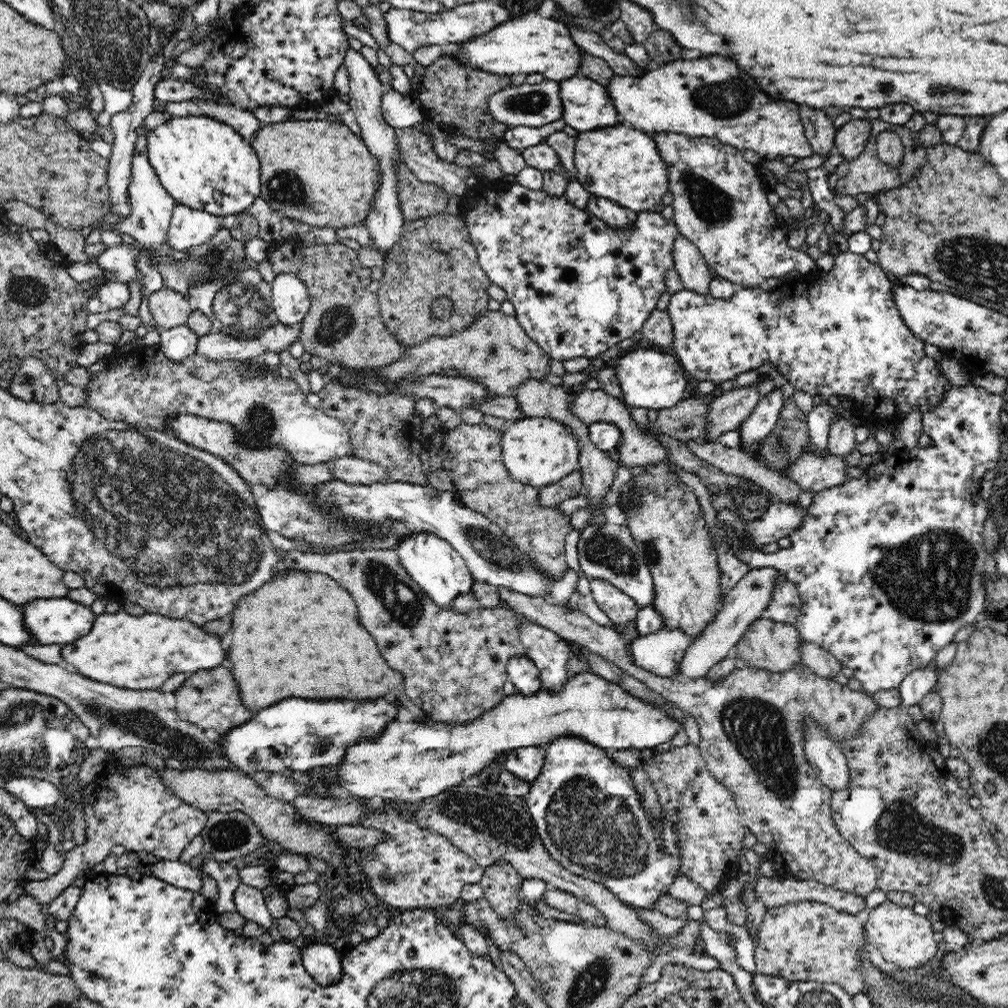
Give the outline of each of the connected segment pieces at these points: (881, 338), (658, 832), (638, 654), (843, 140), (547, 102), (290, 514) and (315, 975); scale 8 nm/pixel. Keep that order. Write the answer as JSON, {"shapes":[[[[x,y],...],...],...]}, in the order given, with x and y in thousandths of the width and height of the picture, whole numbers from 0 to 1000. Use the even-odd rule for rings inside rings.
{"shapes":[[[[843,248],[830,251],[827,255],[827,264],[824,269],[819,271],[817,276],[813,276],[804,285],[804,272],[795,272],[792,276],[786,276],[784,272],[774,278],[772,284],[766,289],[756,288],[751,286],[732,286],[730,293],[724,298],[716,298],[708,296],[706,293],[694,293],[687,288],[681,287],[676,290],[671,290],[666,294],[662,307],[663,313],[667,318],[668,323],[668,339],[667,345],[676,358],[677,365],[681,367],[683,373],[690,377],[705,377],[706,379],[718,379],[722,376],[730,376],[733,371],[752,365],[758,359],[766,359],[771,364],[772,369],[775,369],[788,385],[802,389],[807,394],[810,392],[816,393],[817,397],[821,394],[831,394],[832,392],[843,393],[848,402],[848,407],[844,407],[852,413],[853,423],[875,423],[876,420],[889,421],[894,418],[899,411],[905,406],[911,406],[913,411],[921,406],[926,406],[936,394],[938,387],[941,381],[941,377],[934,370],[931,358],[921,354],[917,350],[919,340],[913,337],[896,318],[889,301],[886,299],[885,286],[887,279],[881,277],[881,273],[874,267],[874,264],[865,261],[857,255],[856,252],[849,252]]],[[[553,730],[540,741],[540,761],[518,796],[531,815],[541,843],[558,861],[595,876],[625,902],[649,902],[649,896],[663,887],[663,881],[675,867],[675,838],[669,816],[659,810],[656,820],[645,820],[624,764],[604,752],[602,744],[571,730]]],[[[657,622],[642,631],[634,631],[625,641],[628,659],[657,673],[674,674],[674,662],[688,637],[677,625]]],[[[845,116],[828,131],[829,152],[841,162],[849,158],[858,148],[864,137],[864,119]]],[[[540,78],[536,83],[519,82],[512,84],[507,82],[502,87],[489,91],[484,98],[484,111],[491,121],[498,121],[502,125],[526,125],[534,127],[541,123],[558,118],[559,105],[555,94],[556,84],[554,80]]],[[[330,474],[327,478],[316,479],[308,483],[313,488],[301,490],[299,486],[292,488],[281,483],[267,485],[254,496],[258,518],[264,526],[276,528],[280,532],[292,536],[302,536],[314,542],[338,542],[345,538],[354,538],[358,545],[392,545],[402,532],[423,527],[431,529],[451,544],[460,553],[470,575],[483,577],[491,582],[501,581],[507,586],[523,589],[527,592],[540,593],[544,598],[560,600],[563,595],[570,594],[573,570],[568,564],[559,567],[557,572],[550,574],[532,565],[526,551],[518,549],[500,527],[479,510],[460,503],[451,495],[449,488],[438,487],[427,480],[416,481],[395,478],[371,478],[371,480],[343,480]]],[[[312,935],[298,944],[303,961],[315,976],[325,978],[338,973],[338,948],[330,938]]]]}

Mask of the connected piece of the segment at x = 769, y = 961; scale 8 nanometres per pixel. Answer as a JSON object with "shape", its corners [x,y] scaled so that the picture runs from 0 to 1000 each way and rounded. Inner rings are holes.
{"shape":[[[809,894],[783,896],[779,900],[764,900],[756,911],[756,916],[749,927],[748,952],[754,966],[776,969],[784,974],[808,973],[831,976],[844,987],[855,984],[857,967],[851,942],[857,938],[856,919],[849,909],[832,905],[823,899]]]}

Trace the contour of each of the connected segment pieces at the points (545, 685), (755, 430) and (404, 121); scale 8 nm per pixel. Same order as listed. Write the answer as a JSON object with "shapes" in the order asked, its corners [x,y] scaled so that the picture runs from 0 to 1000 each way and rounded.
{"shapes":[[[[517,610],[514,612],[518,614],[517,637],[521,640],[524,654],[528,655],[536,666],[537,683],[546,687],[555,687],[563,679],[562,675],[564,673],[563,655],[569,649],[567,639],[551,629],[549,625],[530,620]]],[[[768,384],[753,397],[750,405],[740,418],[734,423],[735,445],[760,435],[770,423],[770,417],[778,401],[776,386]]],[[[390,87],[380,92],[378,110],[382,120],[392,128],[411,126],[411,123],[421,119],[417,99]]]]}

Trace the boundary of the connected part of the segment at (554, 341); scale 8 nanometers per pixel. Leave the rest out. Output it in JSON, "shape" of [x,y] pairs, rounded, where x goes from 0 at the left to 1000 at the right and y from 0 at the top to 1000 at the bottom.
{"shape":[[[475,178],[474,182],[463,188],[462,192],[455,194],[458,203],[458,216],[461,218],[461,224],[465,230],[468,242],[471,244],[475,263],[479,266],[482,275],[486,281],[493,282],[502,289],[503,297],[510,303],[513,318],[521,327],[521,330],[530,336],[530,339],[550,357],[567,357],[569,355],[593,355],[600,351],[606,343],[611,344],[619,335],[629,335],[629,331],[636,329],[638,321],[642,315],[645,315],[648,308],[651,308],[651,301],[655,294],[662,290],[660,282],[661,270],[665,266],[670,266],[669,257],[667,257],[667,244],[669,238],[673,236],[674,228],[670,224],[668,217],[661,218],[656,212],[649,208],[633,211],[633,218],[629,226],[611,227],[595,219],[591,214],[587,214],[583,209],[574,208],[568,204],[562,195],[550,195],[544,193],[539,188],[532,190],[521,187],[516,183],[503,183],[498,179],[492,183],[485,178]]]}

